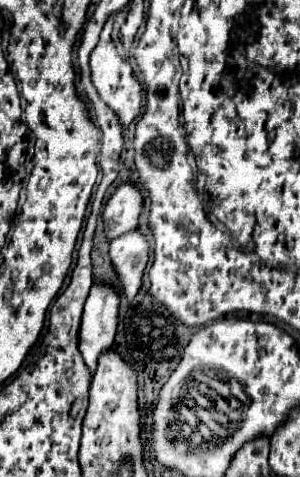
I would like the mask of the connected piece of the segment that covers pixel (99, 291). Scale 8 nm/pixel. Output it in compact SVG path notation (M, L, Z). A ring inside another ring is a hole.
M94 281L84 305L80 327L80 353L90 371L96 369L98 357L114 345L118 311L120 293L106 281Z

